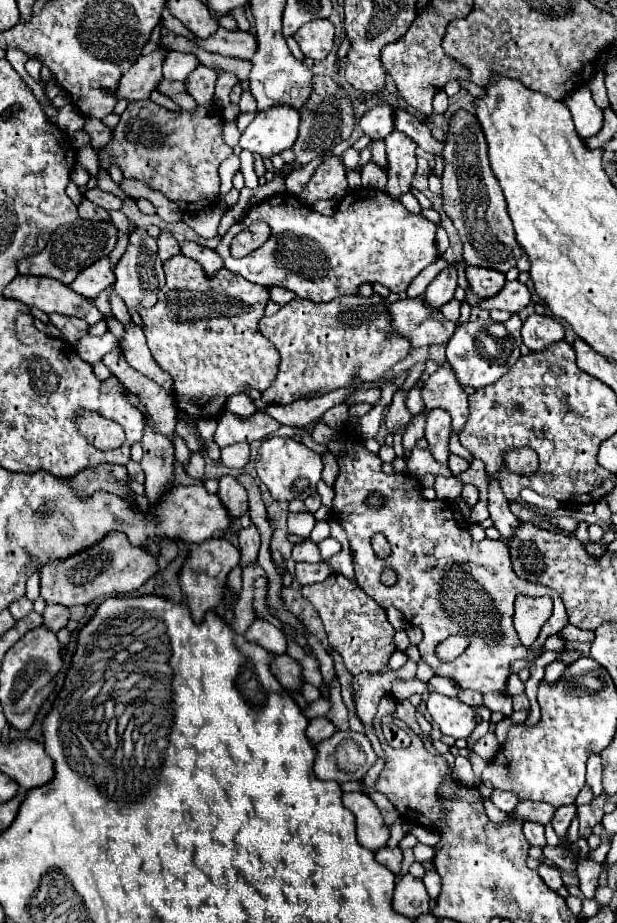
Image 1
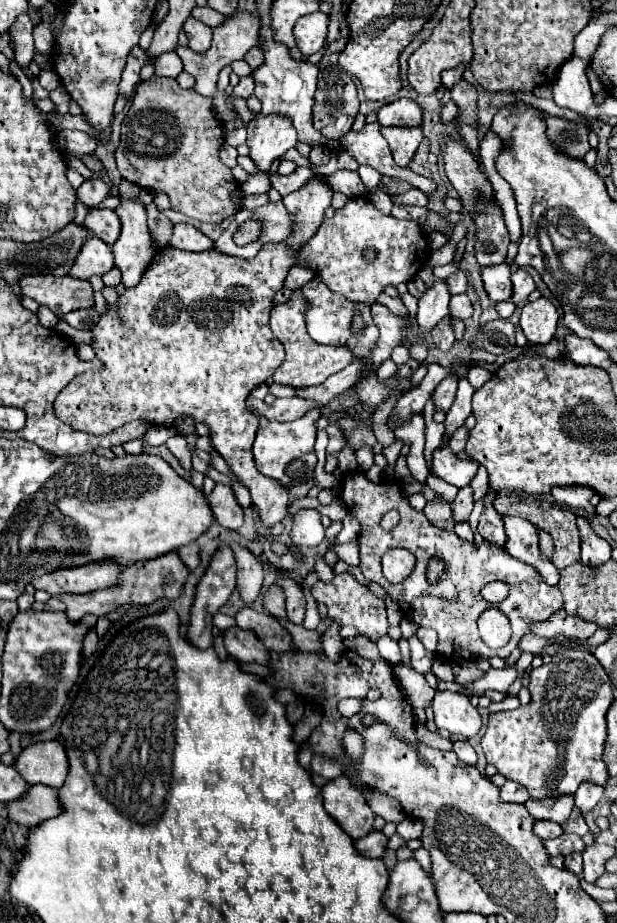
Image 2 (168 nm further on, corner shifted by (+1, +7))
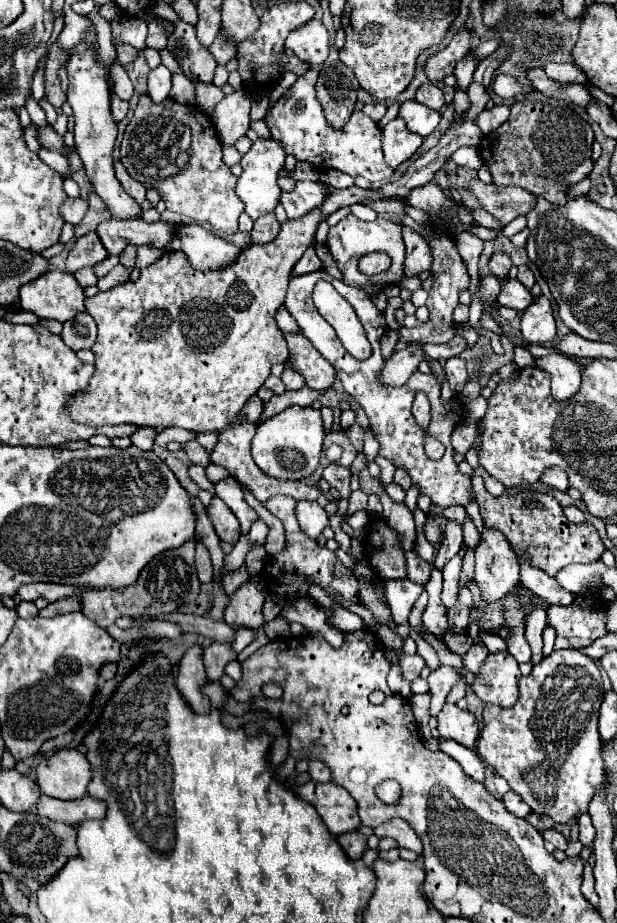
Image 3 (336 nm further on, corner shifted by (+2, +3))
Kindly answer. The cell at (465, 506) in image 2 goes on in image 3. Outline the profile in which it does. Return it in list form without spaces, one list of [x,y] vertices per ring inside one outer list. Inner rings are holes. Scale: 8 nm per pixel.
[[[448,520],[448,524],[446,524],[446,540],[442,542],[442,546],[438,550],[434,566],[442,572],[446,562],[450,558],[454,558],[460,552],[460,548],[462,548],[462,526],[456,524],[454,520]]]

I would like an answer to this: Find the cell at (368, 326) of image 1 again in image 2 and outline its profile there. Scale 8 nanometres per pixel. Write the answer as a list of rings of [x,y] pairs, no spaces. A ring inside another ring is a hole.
[[[295,290],[285,304],[275,304],[271,308],[269,326],[275,338],[281,340],[287,354],[285,362],[273,374],[273,382],[277,384],[293,386],[293,388],[309,388],[309,386],[323,384],[331,374],[343,370],[353,358],[353,352],[347,346],[329,346],[311,340],[305,328],[305,312],[307,312],[307,300],[303,300],[303,294],[299,290]]]

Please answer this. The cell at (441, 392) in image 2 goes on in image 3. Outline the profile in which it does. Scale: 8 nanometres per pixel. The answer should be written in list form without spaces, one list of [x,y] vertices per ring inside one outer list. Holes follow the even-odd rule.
[[[452,356],[448,358],[448,362],[444,364],[444,372],[446,372],[446,380],[450,382],[450,388],[454,394],[460,394],[464,384],[468,382],[468,370],[466,370],[466,360],[460,356]]]

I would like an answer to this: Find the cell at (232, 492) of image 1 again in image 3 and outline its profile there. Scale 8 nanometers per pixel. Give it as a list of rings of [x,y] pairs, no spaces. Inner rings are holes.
[[[212,498],[212,504],[208,508],[208,516],[210,516],[212,526],[222,542],[228,542],[228,544],[238,542],[238,538],[240,538],[238,518],[232,514],[232,510],[220,498]]]

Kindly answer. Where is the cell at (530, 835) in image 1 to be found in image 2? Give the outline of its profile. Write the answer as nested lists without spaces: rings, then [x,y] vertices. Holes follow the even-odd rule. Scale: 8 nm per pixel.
[[[535,820],[533,830],[535,830],[535,836],[539,836],[541,840],[553,840],[553,838],[557,838],[557,836],[563,834],[563,830],[561,830],[559,824],[547,822],[547,820],[543,820],[543,822],[541,820]]]

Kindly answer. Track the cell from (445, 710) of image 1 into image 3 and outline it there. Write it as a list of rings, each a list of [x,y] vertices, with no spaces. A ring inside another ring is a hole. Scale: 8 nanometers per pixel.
[[[444,704],[436,718],[442,738],[452,738],[462,746],[474,750],[476,738],[480,734],[480,726],[474,714],[470,714],[468,710],[460,710],[456,704]]]

